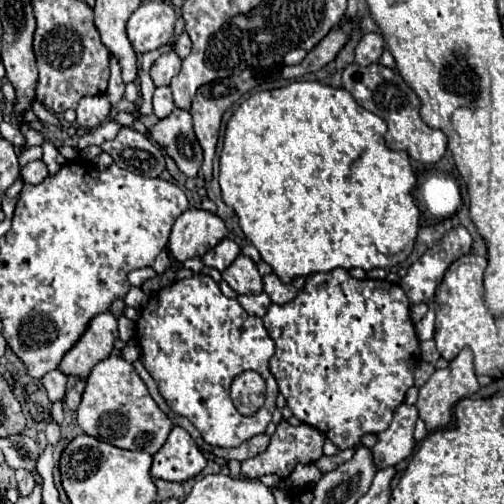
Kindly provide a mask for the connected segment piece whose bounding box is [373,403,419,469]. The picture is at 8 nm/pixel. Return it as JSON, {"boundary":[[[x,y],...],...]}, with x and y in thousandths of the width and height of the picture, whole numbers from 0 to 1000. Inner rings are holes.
{"boundary":[[[800,800],[784,815],[776,843],[748,863],[752,875],[740,887],[740,907],[752,931],[768,923],[788,923],[792,915],[808,911],[808,903],[819,899],[819,887],[823,887],[819,855],[823,855],[827,827],[831,827],[827,808]]]}

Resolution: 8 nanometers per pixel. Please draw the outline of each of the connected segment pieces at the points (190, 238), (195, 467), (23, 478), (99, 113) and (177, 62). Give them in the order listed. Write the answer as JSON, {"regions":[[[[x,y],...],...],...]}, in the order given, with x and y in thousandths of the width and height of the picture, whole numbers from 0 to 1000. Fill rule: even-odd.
{"regions":[[[[371,415],[343,446],[335,470],[335,502],[355,522],[383,510],[403,510],[415,494],[442,478],[450,462],[454,458],[438,431],[403,415]]],[[[343,847],[327,883],[304,903],[304,946],[327,954],[371,954],[411,927],[407,903],[363,847]]],[[[38,931],[38,935],[30,935],[30,950],[34,950],[34,966],[38,966],[38,982],[58,982],[62,974],[65,974],[65,966],[69,966],[69,958],[65,958],[65,950],[62,950],[62,942],[54,938],[54,935],[46,935],[46,931]]],[[[204,188],[165,192],[153,212],[153,244],[161,252],[192,252],[216,232],[220,204]]],[[[347,101],[323,105],[304,129],[300,129],[300,157],[312,173],[319,169],[335,169],[339,157],[355,145],[359,137],[359,117],[351,113]]]]}

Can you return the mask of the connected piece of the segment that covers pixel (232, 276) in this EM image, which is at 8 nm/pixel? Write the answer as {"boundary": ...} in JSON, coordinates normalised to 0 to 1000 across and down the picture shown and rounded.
{"boundary":[[[474,506],[454,526],[454,534],[446,534],[438,546],[442,546],[442,558],[458,573],[466,573],[474,585],[514,585],[514,581],[522,581],[522,558],[518,558],[518,546],[510,538],[510,526],[486,506]]]}

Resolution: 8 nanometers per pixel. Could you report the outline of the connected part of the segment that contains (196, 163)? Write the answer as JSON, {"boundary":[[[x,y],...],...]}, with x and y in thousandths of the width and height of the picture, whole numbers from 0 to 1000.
{"boundary":[[[347,216],[335,232],[319,236],[300,256],[300,272],[331,300],[335,312],[343,312],[363,347],[371,351],[395,347],[403,300],[383,264],[383,240],[375,220]]]}

